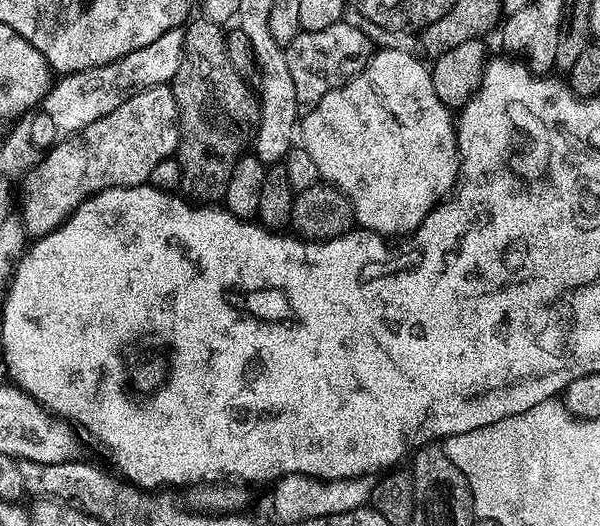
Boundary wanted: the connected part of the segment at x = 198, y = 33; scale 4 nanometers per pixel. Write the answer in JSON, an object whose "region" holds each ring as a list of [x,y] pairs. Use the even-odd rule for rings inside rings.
{"region":[[[201,16],[196,20],[189,21],[184,30],[184,58],[170,83],[180,119],[180,142],[174,156],[182,168],[180,190],[197,203],[216,204],[226,196],[230,172],[253,137],[258,104],[231,67],[222,26]]]}

